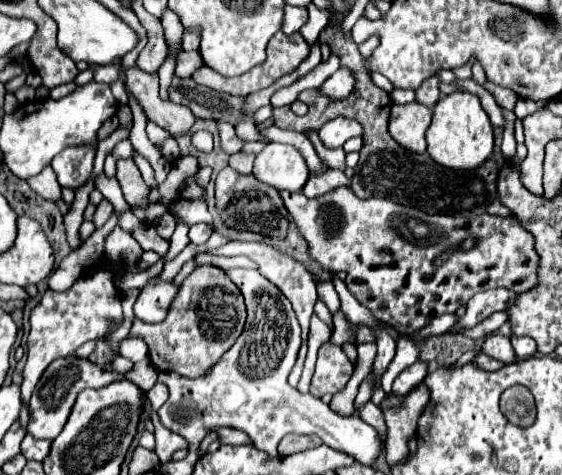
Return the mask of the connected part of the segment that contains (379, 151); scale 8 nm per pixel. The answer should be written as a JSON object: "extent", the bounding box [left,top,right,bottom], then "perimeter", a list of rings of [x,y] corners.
{"extent":[293,26,501,216],"perimeter":[[[327,26],[323,28],[321,42],[329,42],[331,50],[341,56],[341,66],[349,66],[351,70],[357,70],[357,84],[349,98],[343,98],[341,102],[329,102],[327,98],[321,98],[317,90],[303,90],[299,94],[299,100],[309,106],[309,112],[303,118],[297,118],[293,122],[293,128],[297,132],[309,132],[319,130],[325,122],[343,116],[353,118],[363,126],[363,150],[361,160],[357,164],[357,174],[353,176],[351,190],[359,198],[389,198],[393,202],[401,202],[405,206],[413,206],[417,210],[425,210],[429,214],[447,214],[447,216],[479,216],[485,214],[487,206],[497,198],[495,182],[497,182],[497,168],[501,160],[497,156],[487,158],[477,170],[453,170],[439,166],[429,154],[415,156],[407,152],[403,146],[399,146],[391,134],[387,132],[387,120],[389,120],[389,106],[391,98],[385,90],[377,88],[365,66],[361,66],[361,54],[357,50],[357,44],[351,40],[351,36],[343,36],[339,32],[339,26]]]}

